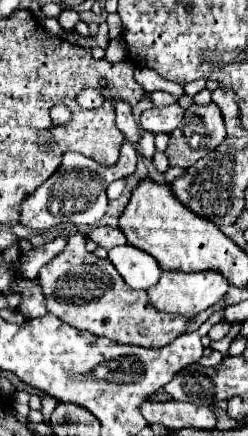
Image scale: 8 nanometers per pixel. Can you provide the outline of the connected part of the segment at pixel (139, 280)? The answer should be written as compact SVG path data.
M131 245L113 247L109 251L109 261L133 289L149 289L161 275L159 263L149 253Z

